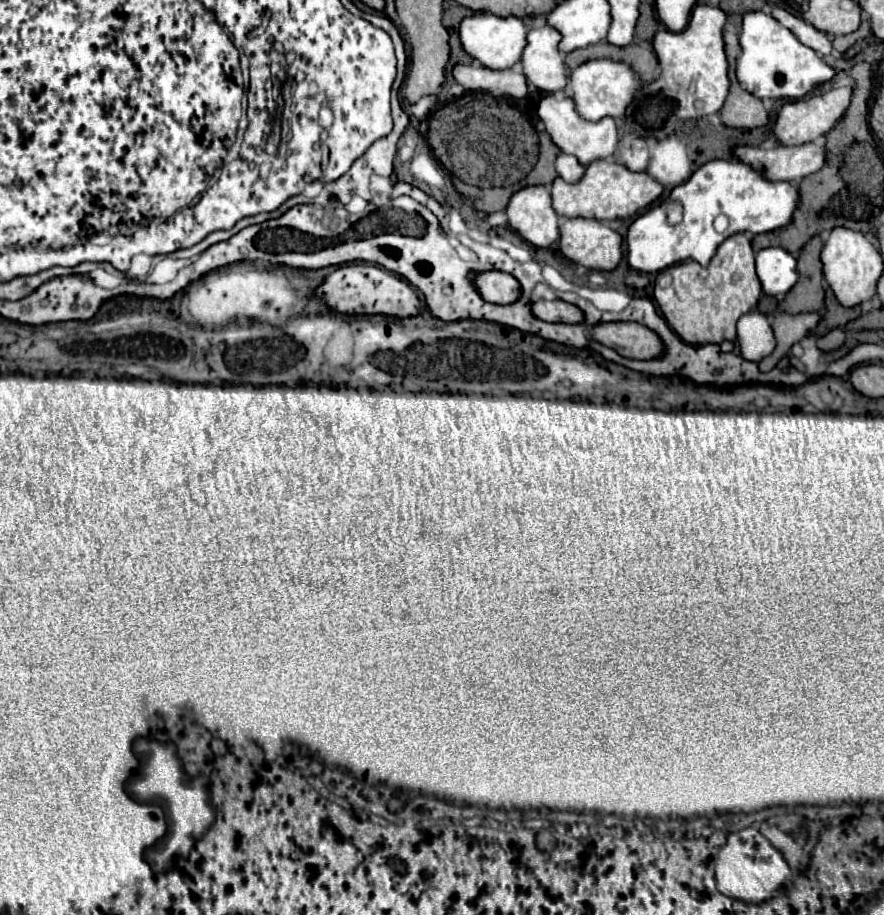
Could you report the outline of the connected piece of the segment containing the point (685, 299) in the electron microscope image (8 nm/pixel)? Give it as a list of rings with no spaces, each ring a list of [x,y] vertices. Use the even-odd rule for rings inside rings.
[[[734,234],[718,246],[706,268],[688,260],[662,270],[656,276],[654,300],[658,302],[668,326],[688,344],[720,344],[722,340],[736,340],[738,318],[748,314],[762,294],[754,262],[750,240],[744,234]],[[732,274],[740,274],[736,284],[732,284]]]

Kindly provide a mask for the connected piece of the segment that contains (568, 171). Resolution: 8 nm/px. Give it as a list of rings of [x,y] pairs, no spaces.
[[[560,154],[556,158],[556,170],[560,174],[560,178],[564,178],[566,182],[578,182],[584,172],[586,172],[586,166],[578,162],[576,156],[570,156],[570,154]]]

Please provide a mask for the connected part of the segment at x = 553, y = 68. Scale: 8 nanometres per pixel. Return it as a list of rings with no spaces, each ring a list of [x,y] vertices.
[[[540,26],[528,32],[528,44],[522,54],[524,76],[538,90],[558,92],[568,82],[568,70],[558,50],[562,34],[552,26]]]

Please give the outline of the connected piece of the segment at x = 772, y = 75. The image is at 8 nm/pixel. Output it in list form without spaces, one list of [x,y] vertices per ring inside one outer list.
[[[758,10],[744,14],[740,32],[742,54],[738,58],[740,84],[758,98],[802,98],[816,86],[830,82],[836,70],[828,66],[812,48],[804,46],[788,28],[784,28],[774,16]]]

